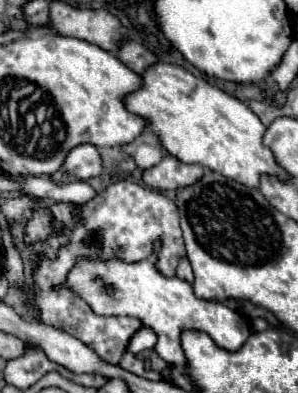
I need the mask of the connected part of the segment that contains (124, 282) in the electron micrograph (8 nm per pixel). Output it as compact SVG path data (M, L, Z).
M159 249L139 263L127 263L119 257L107 261L79 257L59 289L71 289L93 309L95 315L123 315L139 319L143 327L151 329L159 337L155 343L155 351L169 365L185 367L185 353L179 341L183 329L205 331L219 347L227 351L237 351L251 335L249 319L223 303L199 299L193 293L193 285L189 281L183 281L179 277L165 277L157 269L157 253Z

